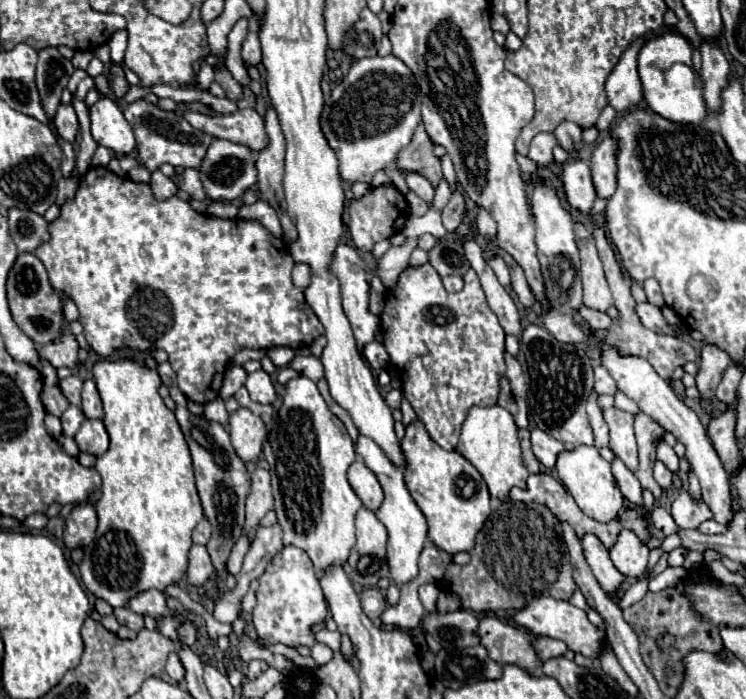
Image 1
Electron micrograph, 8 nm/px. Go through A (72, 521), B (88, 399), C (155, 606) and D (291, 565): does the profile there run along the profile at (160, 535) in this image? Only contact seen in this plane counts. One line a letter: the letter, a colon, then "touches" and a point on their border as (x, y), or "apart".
A: touches (96, 527)
B: touches (99, 397)
C: touches (142, 591)
D: apart

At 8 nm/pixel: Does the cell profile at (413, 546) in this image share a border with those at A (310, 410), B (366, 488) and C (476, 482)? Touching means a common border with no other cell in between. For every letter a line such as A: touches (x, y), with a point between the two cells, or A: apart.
A: touches (355, 450)
B: touches (377, 479)
C: touches (416, 504)

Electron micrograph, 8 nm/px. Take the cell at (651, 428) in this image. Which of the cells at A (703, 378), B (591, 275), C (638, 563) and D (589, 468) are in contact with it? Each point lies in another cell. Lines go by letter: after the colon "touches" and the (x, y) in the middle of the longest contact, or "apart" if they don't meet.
A: apart
B: apart
C: apart
D: apart

